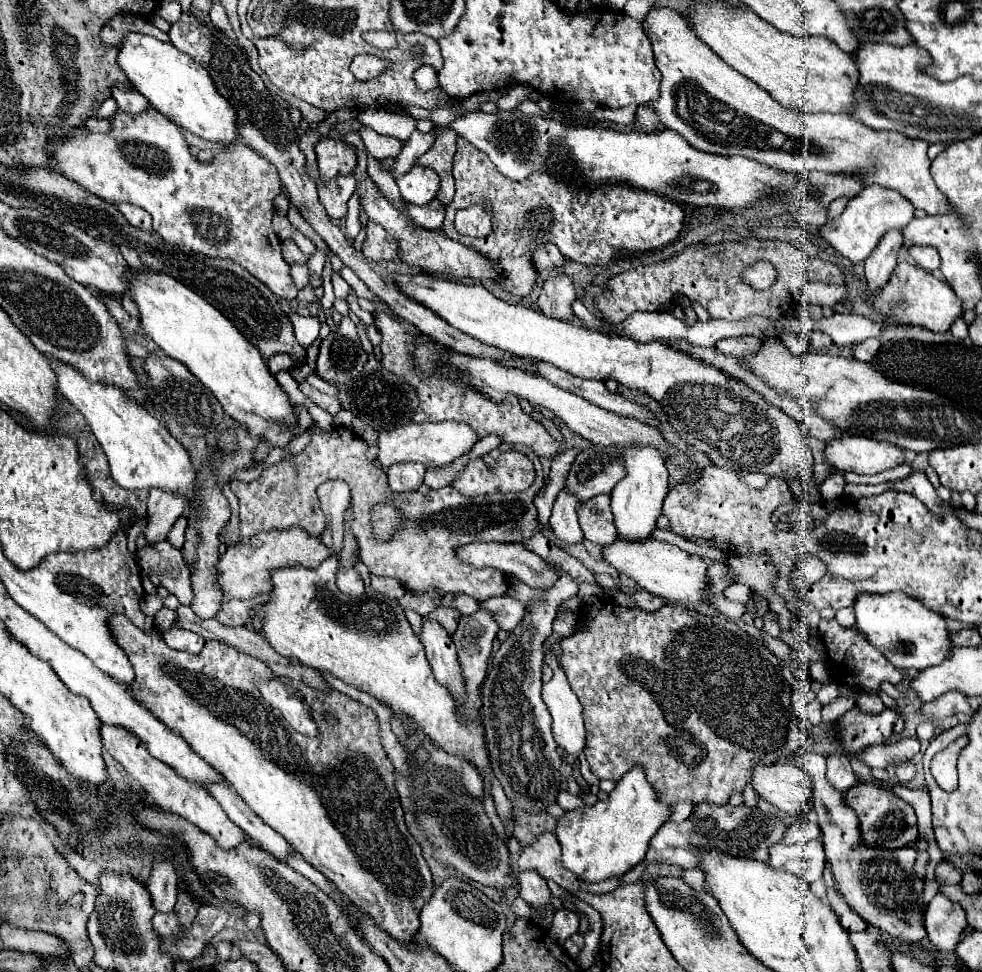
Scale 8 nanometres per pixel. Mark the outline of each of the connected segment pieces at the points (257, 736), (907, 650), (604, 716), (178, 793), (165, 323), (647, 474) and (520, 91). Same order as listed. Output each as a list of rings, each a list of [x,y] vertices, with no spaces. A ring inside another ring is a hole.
[[[112,617],[110,627],[116,643],[126,651],[136,673],[130,693],[160,721],[164,721],[164,725],[178,731],[206,763],[218,769],[246,801],[246,805],[266,825],[288,839],[288,843],[314,869],[324,873],[354,907],[374,919],[374,923],[392,939],[414,947],[418,943],[416,933],[420,929],[420,911],[432,897],[434,881],[428,863],[422,857],[420,845],[404,825],[404,811],[394,789],[394,767],[380,745],[376,713],[340,691],[322,693],[304,685],[302,681],[288,679],[284,683],[290,683],[302,691],[310,703],[312,717],[320,729],[316,737],[306,737],[296,733],[284,721],[284,717],[280,717],[280,711],[272,709],[260,697],[256,681],[274,677],[274,673],[260,659],[246,655],[218,639],[206,641],[198,655],[174,651],[166,645],[160,633],[144,633],[126,617]],[[326,715],[334,715],[334,723],[330,723]]]
[[[864,593],[856,599],[854,613],[856,613],[856,627],[896,667],[902,667],[902,669],[914,667],[922,671],[950,657],[952,641],[950,641],[950,629],[944,617],[940,617],[938,613],[932,613],[920,601],[904,593],[886,593],[886,595]]]
[[[604,601],[602,607],[584,607],[584,625],[578,627],[570,637],[562,639],[562,669],[572,685],[572,691],[578,695],[578,701],[584,707],[584,723],[586,723],[586,761],[590,763],[592,773],[598,779],[610,779],[618,781],[626,771],[630,771],[634,765],[646,767],[646,777],[654,785],[654,789],[660,793],[660,799],[676,805],[680,801],[692,801],[692,803],[716,803],[722,805],[730,799],[734,791],[742,791],[746,783],[752,777],[752,769],[758,765],[772,765],[780,759],[794,755],[796,749],[808,745],[808,737],[800,727],[800,721],[792,709],[792,689],[788,681],[782,675],[780,661],[770,653],[770,649],[756,637],[752,637],[748,631],[744,631],[736,621],[726,619],[722,615],[710,617],[702,615],[694,609],[688,609],[684,605],[662,605],[658,611],[642,611],[642,609],[630,609],[622,607],[610,601]]]
[[[102,725],[100,729],[100,735],[102,735],[102,741],[104,741],[104,749],[128,771],[128,775],[144,787],[148,799],[162,811],[168,811],[168,813],[174,813],[186,821],[190,821],[192,825],[196,825],[200,831],[212,835],[218,845],[222,849],[234,849],[236,845],[248,841],[248,835],[238,827],[234,825],[228,815],[224,813],[224,809],[220,809],[220,805],[216,805],[216,799],[202,787],[178,777],[178,773],[174,773],[172,767],[164,765],[162,761],[156,761],[140,741],[136,741],[134,735],[130,735],[128,731],[120,729],[120,727],[112,727],[112,725]]]
[[[136,271],[128,289],[138,303],[142,327],[154,343],[168,357],[184,363],[216,395],[224,411],[246,427],[250,437],[286,449],[296,437],[292,433],[292,427],[298,425],[296,409],[266,367],[260,351],[216,307],[170,275]]]
[[[628,445],[624,455],[626,477],[616,483],[612,495],[612,513],[618,537],[624,541],[644,541],[656,529],[656,519],[662,515],[662,501],[668,493],[668,471],[664,457],[654,447]]]
[[[514,85],[512,89],[506,91],[506,95],[496,103],[498,109],[508,109],[508,107],[516,107],[518,103],[526,101],[528,95],[532,93],[534,89],[528,89],[528,85]]]

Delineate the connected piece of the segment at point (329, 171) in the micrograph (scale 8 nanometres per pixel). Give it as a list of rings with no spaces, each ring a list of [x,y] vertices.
[[[324,137],[316,143],[316,157],[322,179],[326,181],[336,175],[350,175],[358,163],[354,147],[330,137]]]

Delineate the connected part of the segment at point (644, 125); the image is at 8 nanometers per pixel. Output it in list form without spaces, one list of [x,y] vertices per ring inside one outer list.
[[[640,107],[638,109],[638,113],[636,113],[636,125],[640,127],[640,131],[644,131],[644,133],[652,133],[652,131],[662,131],[662,129],[666,129],[662,123],[660,123],[660,119],[656,117],[656,113],[652,113],[654,109],[650,109],[650,107]]]

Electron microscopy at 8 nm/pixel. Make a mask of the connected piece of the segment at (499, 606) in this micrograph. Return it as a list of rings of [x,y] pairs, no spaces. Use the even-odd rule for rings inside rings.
[[[500,595],[500,597],[490,597],[488,601],[482,603],[482,609],[492,611],[494,619],[498,621],[500,629],[512,631],[526,615],[526,605],[508,597],[508,595]]]

